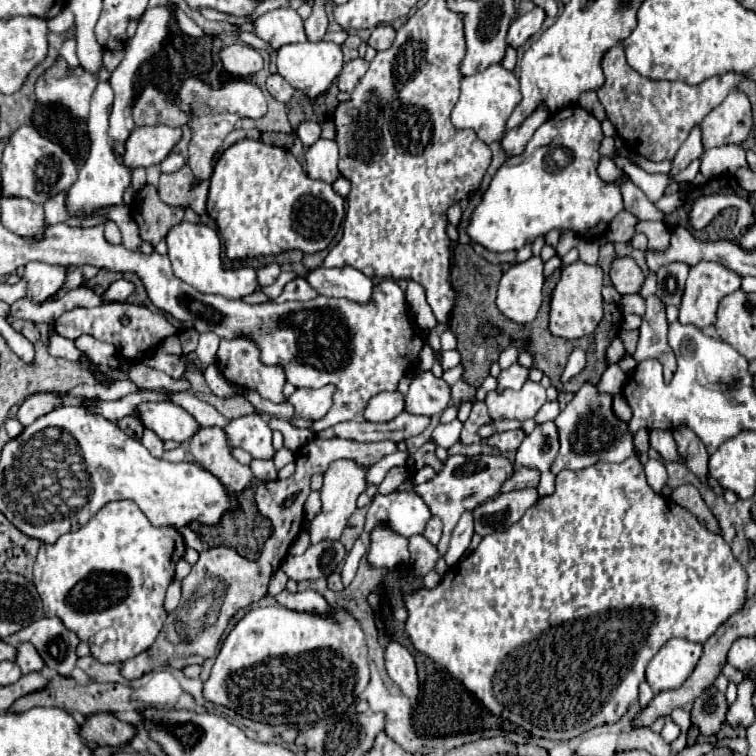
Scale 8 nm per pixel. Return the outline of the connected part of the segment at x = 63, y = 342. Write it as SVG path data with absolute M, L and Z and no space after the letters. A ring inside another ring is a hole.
M57 333L51 335L47 349L49 349L49 353L53 357L63 357L63 359L73 361L73 363L79 363L85 357L85 353L81 349L77 349L73 341L69 341L69 339L65 339L65 337L57 335Z

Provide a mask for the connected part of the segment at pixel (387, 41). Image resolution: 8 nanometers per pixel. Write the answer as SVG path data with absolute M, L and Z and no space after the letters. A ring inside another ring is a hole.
M377 25L367 43L375 51L383 51L383 49L389 49L393 45L393 39L395 39L395 29L391 25Z

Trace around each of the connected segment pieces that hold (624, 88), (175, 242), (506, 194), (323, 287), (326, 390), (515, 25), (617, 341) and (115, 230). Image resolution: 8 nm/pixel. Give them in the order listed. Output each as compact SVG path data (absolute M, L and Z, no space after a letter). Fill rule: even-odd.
M621 45L609 49L601 65L605 85L597 91L597 95L607 111L607 117L617 129L617 135L623 139L625 149L649 161L671 161L681 143L689 137L689 131L699 125L703 117L715 109L743 79L737 73L725 73L699 85L687 85L681 81L651 81L627 65Z
M179 223L167 233L165 241L169 247L169 259L173 263L173 273L181 281L195 287L197 291L221 295L225 299L243 299L245 295L251 295L259 289L255 269L251 269L251 267L229 269L225 265L225 259L221 257L219 233L213 231L211 227L195 225L195 223Z
M573 105L567 107L553 117L549 117L531 137L523 155L508 156L503 167L495 173L493 183L485 191L481 203L475 207L467 233L475 243L481 243L489 251L515 251L521 249L525 243L533 243L539 235L549 233L551 229L559 229L559 233L575 231L577 237L583 239L597 239L607 233L613 217L623 211L621 191L615 183L605 183L597 175L597 165L601 161L599 145L603 141L601 123L583 107Z
M317 267L313 273L309 273L307 281L313 289L319 291L319 295L337 299L343 297L355 303L369 303L375 287L373 281L355 267L343 267L343 269Z
M325 385L319 389L297 389L287 401L293 405L295 417L315 421L321 419L333 405L333 391L333 385Z
M539 7L533 9L533 11L527 13L527 15L519 15L519 17L511 23L511 27L509 27L507 45L519 49L531 35L535 35L535 33L541 29L543 19L545 19L545 11L539 9Z
M615 337L613 339L613 343L611 343L611 347L607 349L607 359L609 359L609 363L615 363L619 357L623 357L625 355L625 347L623 347L623 341L621 341L621 337Z
M107 221L104 225L104 236L109 243L121 243L121 231L113 221Z

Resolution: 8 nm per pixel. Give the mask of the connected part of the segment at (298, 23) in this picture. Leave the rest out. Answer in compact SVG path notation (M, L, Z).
M279 7L275 11L265 13L263 17L253 21L253 33L267 41L271 49L279 49L289 43L303 43L307 35L303 31L303 21L291 7Z

